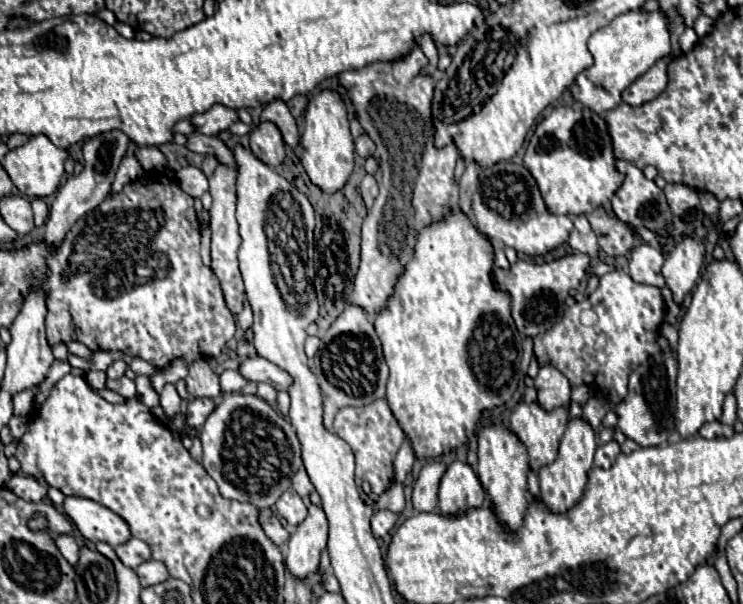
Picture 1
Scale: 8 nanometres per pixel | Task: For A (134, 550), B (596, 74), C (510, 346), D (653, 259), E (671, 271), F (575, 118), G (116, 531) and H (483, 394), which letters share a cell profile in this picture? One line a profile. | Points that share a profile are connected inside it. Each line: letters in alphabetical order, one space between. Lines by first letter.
A
B
C H
D
E
F
G

